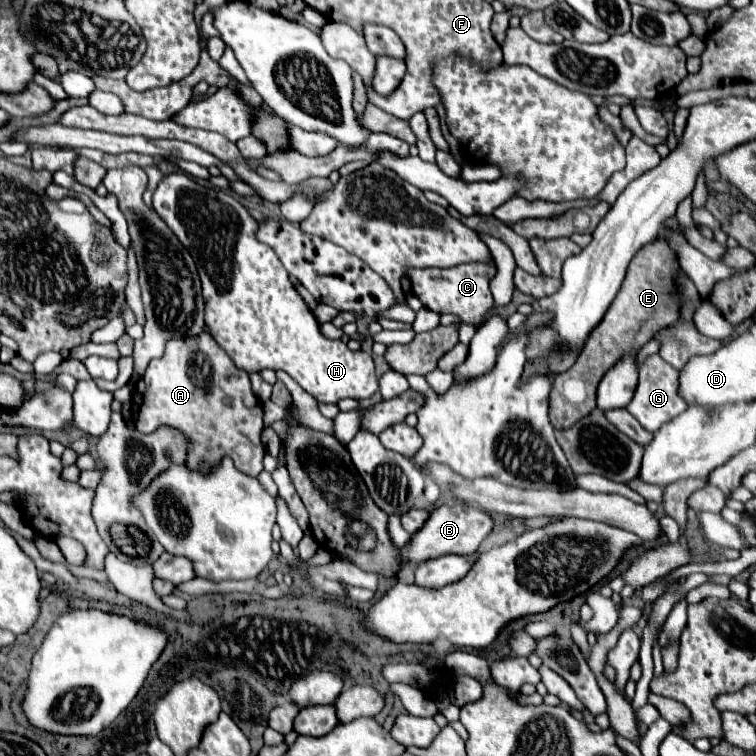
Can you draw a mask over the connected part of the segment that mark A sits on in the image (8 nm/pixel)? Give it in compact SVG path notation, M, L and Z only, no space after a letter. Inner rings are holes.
M211 334L167 340L165 354L159 360L151 360L143 378L137 382L131 412L139 432L151 434L161 426L181 430L191 442L185 458L189 470L209 474L225 456L229 456L243 474L259 476L263 470L261 402L251 390L247 372L233 366L233 360ZM189 356L199 356L191 370Z

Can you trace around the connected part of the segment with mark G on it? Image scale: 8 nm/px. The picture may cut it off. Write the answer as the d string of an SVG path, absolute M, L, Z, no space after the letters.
M659 354L649 356L643 366L641 366L641 374L639 374L639 384L635 390L633 400L629 402L627 410L641 422L641 426L649 432L657 432L665 422L669 422L671 418L675 418L677 414L687 410L687 402L681 398L679 394L679 370L675 370L673 366L669 366L667 362L661 360Z

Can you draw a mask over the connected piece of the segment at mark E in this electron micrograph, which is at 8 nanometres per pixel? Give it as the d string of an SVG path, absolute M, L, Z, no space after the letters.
M663 236L645 244L631 260L623 286L611 302L603 320L589 334L577 362L563 374L555 376L551 390L549 416L555 428L569 428L573 422L589 414L595 404L595 390L603 374L627 352L647 344L653 334L679 320L679 296L675 288L675 274L681 270L677 254Z

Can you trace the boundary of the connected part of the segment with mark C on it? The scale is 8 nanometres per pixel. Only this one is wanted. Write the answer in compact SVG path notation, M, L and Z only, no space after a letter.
M469 262L457 264L453 268L409 268L405 276L411 280L413 294L421 304L437 314L457 314L465 324L475 326L491 308L493 296L489 290L489 280L497 274L495 262Z

